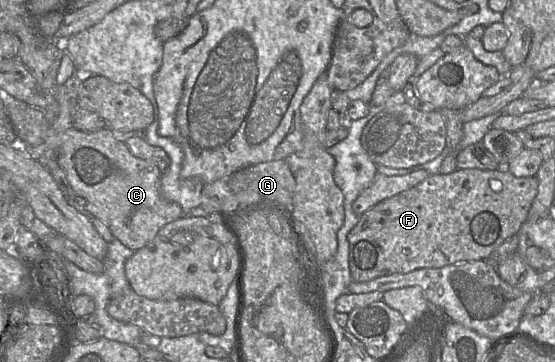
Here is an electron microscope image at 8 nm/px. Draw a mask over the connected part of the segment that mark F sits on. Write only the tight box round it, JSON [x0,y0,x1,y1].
[348,167,538,282]

